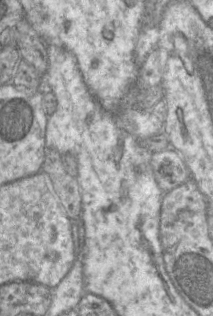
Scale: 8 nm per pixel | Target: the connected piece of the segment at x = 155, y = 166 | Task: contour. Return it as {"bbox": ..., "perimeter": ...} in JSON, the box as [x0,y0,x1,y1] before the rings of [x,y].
{"bbox":[150,148,191,193],"perimeter":[[[173,148],[153,153],[150,162],[155,180],[164,193],[191,178],[191,172],[185,160]]]}

